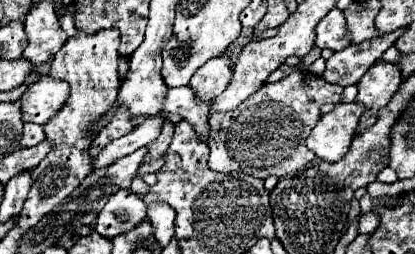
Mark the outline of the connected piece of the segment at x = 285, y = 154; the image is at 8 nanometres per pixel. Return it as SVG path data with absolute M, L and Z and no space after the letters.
M295 72L279 82L263 84L239 108L225 112L225 114L215 112L209 116L209 124L211 124L209 168L215 172L243 172L261 180L265 180L267 176L287 178L287 176L297 174L315 158L315 154L305 146L305 140L321 118L321 106L327 102L339 104L341 94L343 94L343 88L339 84L329 84L327 80L311 72Z

